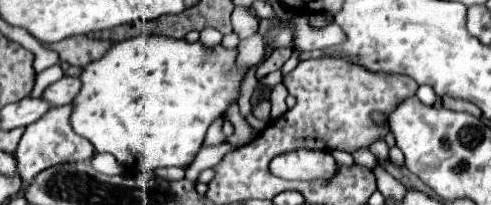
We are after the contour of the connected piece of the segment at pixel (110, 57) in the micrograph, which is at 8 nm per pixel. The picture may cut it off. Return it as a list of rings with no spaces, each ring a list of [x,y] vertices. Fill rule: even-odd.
[[[139,35],[139,37],[133,37],[133,39],[125,39],[125,41],[119,41],[119,43],[113,43],[113,47],[97,61],[89,63],[79,81],[81,81],[81,89],[79,93],[75,95],[73,99],[73,115],[69,117],[71,121],[71,127],[77,135],[85,137],[87,141],[91,141],[91,145],[95,147],[95,151],[99,153],[111,153],[113,157],[117,157],[117,161],[125,167],[137,167],[145,173],[151,173],[159,167],[181,167],[181,169],[189,169],[197,151],[201,149],[203,145],[203,139],[205,139],[205,133],[209,129],[209,125],[213,123],[215,117],[223,115],[229,101],[233,101],[235,97],[239,97],[239,85],[245,77],[245,71],[237,71],[235,69],[235,57],[237,57],[237,51],[235,49],[225,49],[225,47],[215,47],[215,49],[205,49],[201,43],[187,43],[185,39],[169,39],[165,35]]]

